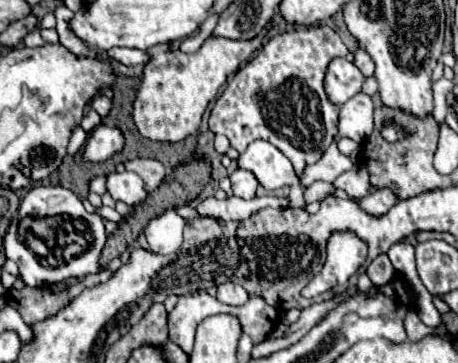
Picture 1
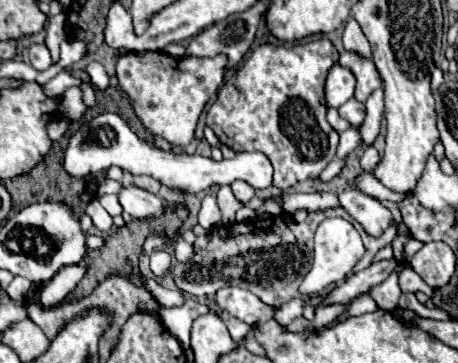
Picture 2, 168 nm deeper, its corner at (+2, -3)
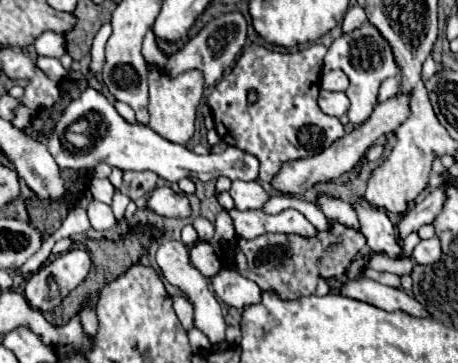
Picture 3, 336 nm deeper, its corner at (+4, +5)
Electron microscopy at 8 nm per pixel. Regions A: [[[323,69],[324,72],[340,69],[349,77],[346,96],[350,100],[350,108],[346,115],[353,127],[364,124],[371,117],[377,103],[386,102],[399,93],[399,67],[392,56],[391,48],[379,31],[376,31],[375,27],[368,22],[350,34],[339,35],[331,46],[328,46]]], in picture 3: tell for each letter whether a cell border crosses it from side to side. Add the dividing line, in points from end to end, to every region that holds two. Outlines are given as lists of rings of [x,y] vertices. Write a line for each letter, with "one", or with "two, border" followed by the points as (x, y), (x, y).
A: two, border (397, 77), (388, 77), (378, 87), (375, 97), (377, 102)

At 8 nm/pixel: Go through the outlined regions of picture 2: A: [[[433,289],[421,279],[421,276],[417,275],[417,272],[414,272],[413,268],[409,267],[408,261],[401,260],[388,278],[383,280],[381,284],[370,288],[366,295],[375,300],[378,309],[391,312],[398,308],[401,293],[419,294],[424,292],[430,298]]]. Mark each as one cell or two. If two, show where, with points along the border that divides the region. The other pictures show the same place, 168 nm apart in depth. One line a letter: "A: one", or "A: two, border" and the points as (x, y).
A: two, border (407, 264), (397, 274), (397, 283), (402, 292)

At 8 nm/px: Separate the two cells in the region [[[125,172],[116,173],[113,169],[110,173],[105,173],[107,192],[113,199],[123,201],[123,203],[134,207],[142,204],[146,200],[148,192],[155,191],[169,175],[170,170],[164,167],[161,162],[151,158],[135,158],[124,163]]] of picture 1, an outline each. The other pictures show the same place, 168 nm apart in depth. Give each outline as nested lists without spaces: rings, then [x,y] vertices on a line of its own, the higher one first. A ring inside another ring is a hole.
[[[135,158],[124,163],[127,171],[137,173],[148,192],[155,191],[169,175],[170,170],[151,158]]]
[[[113,169],[109,171],[110,173],[105,173],[106,188],[113,199],[123,201],[131,207],[146,200],[148,191],[137,173],[127,170],[124,173],[116,173]]]

